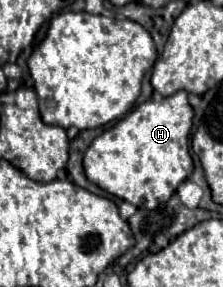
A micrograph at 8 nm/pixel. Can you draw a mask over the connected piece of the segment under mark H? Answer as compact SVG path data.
M177 91L159 101L145 101L89 145L83 157L85 175L101 189L135 207L155 209L167 203L177 185L193 173L189 155L191 125L193 107L187 101L187 91Z

